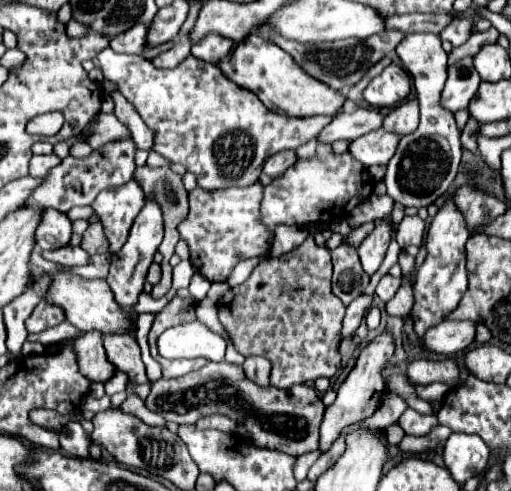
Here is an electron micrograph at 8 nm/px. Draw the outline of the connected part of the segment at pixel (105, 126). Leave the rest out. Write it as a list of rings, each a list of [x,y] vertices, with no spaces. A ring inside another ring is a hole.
[[[97,114],[95,134],[89,138],[89,146],[95,150],[97,144],[109,144],[117,140],[131,140],[131,132],[117,120],[115,114]]]

